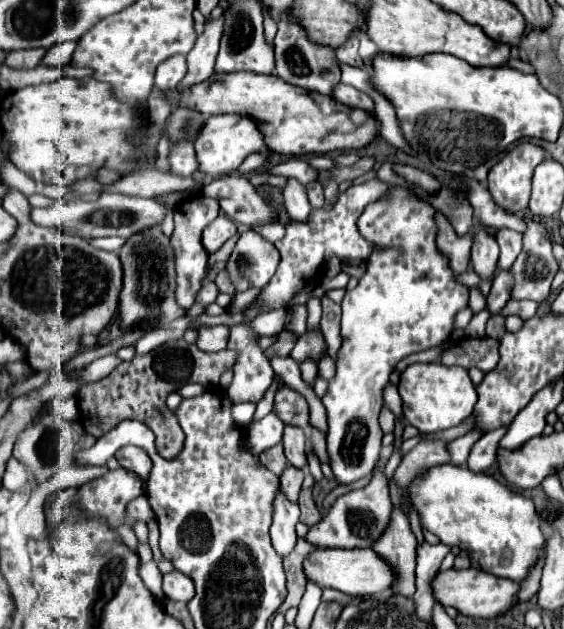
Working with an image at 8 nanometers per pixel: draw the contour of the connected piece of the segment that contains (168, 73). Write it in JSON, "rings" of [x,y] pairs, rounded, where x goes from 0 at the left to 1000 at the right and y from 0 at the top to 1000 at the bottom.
{"rings":[[[309,87],[305,94],[294,94],[284,100],[277,110],[277,126],[273,135],[284,141],[312,141],[312,135],[326,126],[330,119],[330,91],[326,87]]]}

